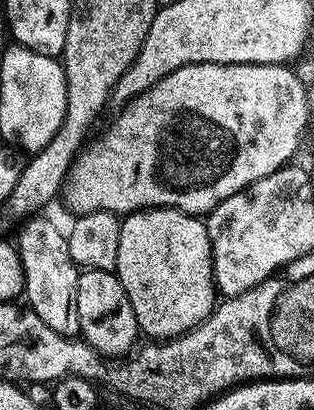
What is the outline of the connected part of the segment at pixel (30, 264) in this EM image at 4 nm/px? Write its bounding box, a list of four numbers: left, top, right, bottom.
[17,216,80,339]

